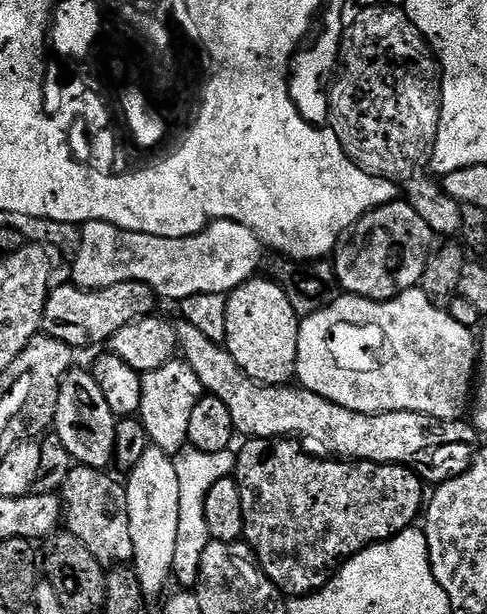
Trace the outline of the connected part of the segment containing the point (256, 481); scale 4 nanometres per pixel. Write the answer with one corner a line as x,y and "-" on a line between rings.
251,438
243,441
242,450
237,451
238,465
236,467
236,477
240,488
240,500
244,504
244,532
242,538
254,554
254,558
260,564
260,568
272,580
272,584
277,586
286,596
301,596
312,594
316,590
321,590
352,556
356,556
362,550
367,550
369,546
374,546
377,542
387,542
390,538
395,538
402,530
409,530
415,525
414,517
421,515
424,510
422,500
423,479
419,478
413,470
406,466
396,466
388,462
355,462
353,460
327,460
312,454
306,453
302,449
302,443
292,438

